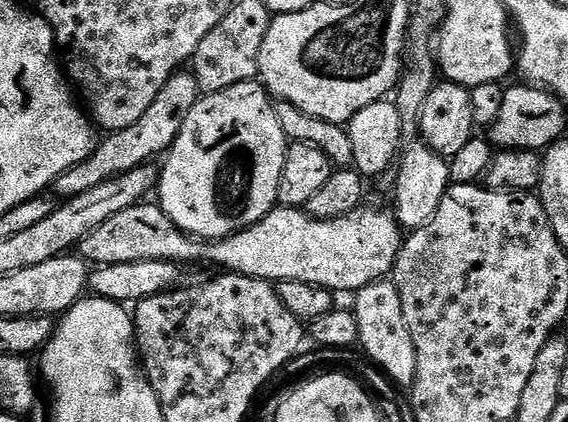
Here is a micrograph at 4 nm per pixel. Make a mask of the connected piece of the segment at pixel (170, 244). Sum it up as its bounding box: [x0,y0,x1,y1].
[77,204,405,292]

